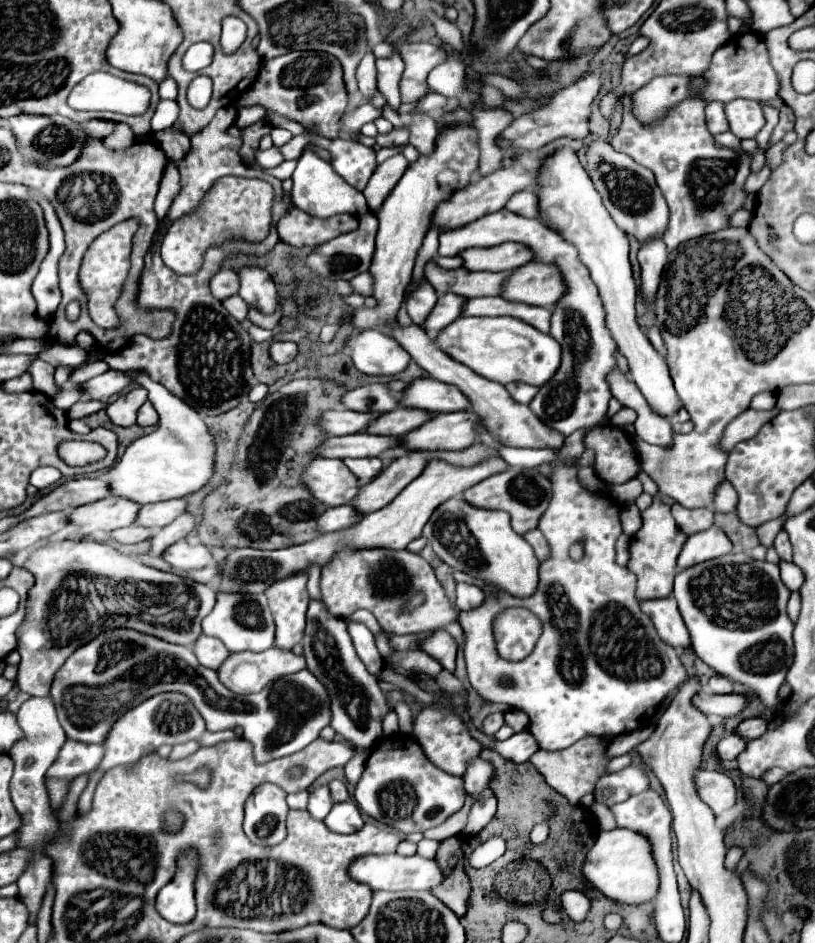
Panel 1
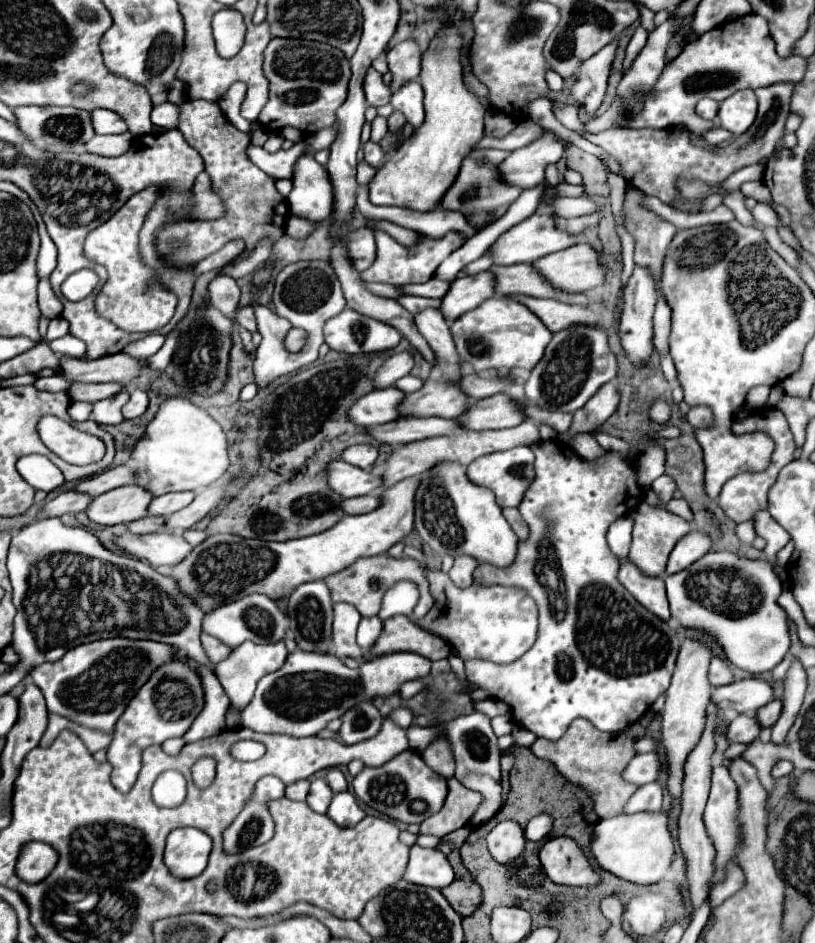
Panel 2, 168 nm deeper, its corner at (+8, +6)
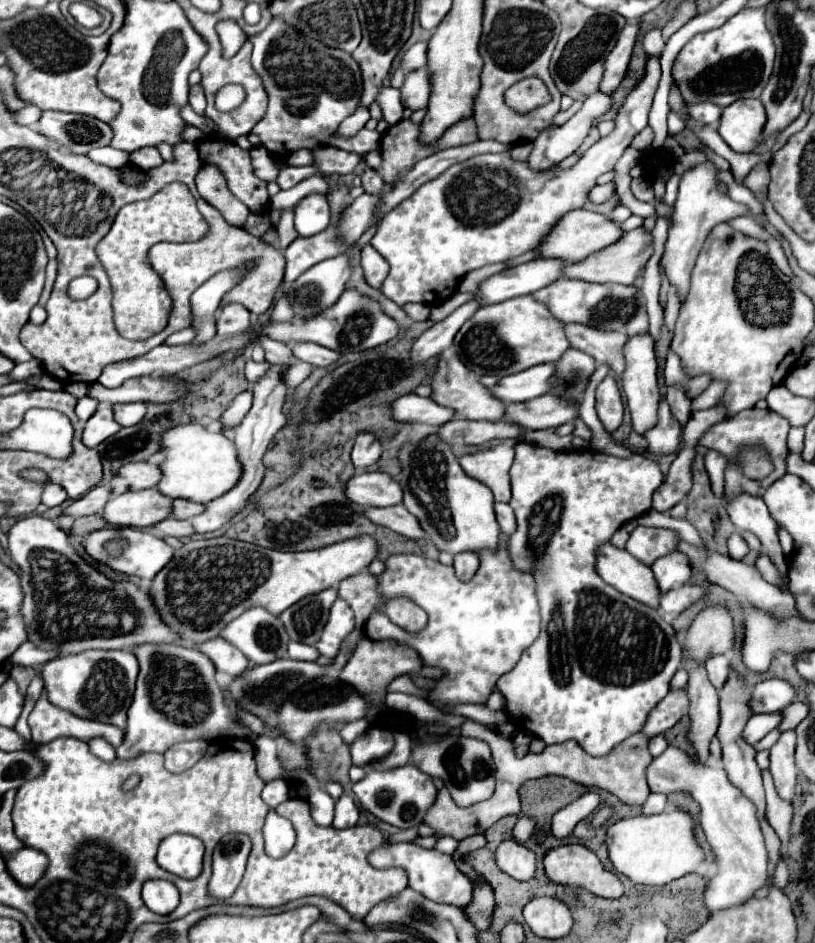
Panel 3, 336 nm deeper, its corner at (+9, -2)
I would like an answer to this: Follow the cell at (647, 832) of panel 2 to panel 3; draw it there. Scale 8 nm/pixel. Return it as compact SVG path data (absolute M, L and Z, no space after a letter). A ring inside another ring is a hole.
M681 810L661 812L653 816L633 816L615 822L607 830L609 838L605 838L605 844L609 842L607 854L615 872L625 874L635 884L665 886L693 872L703 860L703 852L695 842L693 820L687 812Z

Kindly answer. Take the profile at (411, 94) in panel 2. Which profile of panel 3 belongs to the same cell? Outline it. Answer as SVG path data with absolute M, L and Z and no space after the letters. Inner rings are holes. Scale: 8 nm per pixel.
M427 68L409 72L403 86L401 86L401 102L405 108L409 110L425 110L427 108L427 100L429 100L429 90L431 82L429 82L429 72Z

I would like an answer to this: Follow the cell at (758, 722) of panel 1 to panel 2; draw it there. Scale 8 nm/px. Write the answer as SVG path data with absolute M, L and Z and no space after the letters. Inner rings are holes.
M772 700L770 704L762 706L758 712L756 712L756 718L760 722L760 726L774 726L774 722L778 720L778 714L782 712L782 700Z

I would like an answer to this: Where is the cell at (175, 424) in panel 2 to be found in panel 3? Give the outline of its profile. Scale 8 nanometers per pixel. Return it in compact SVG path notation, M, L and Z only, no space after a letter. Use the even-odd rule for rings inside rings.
M179 424L161 434L161 452L165 452L159 464L163 478L157 490L169 498L185 498L191 502L207 504L209 500L225 494L235 486L241 476L241 464L231 440L221 432L211 432L199 424Z

